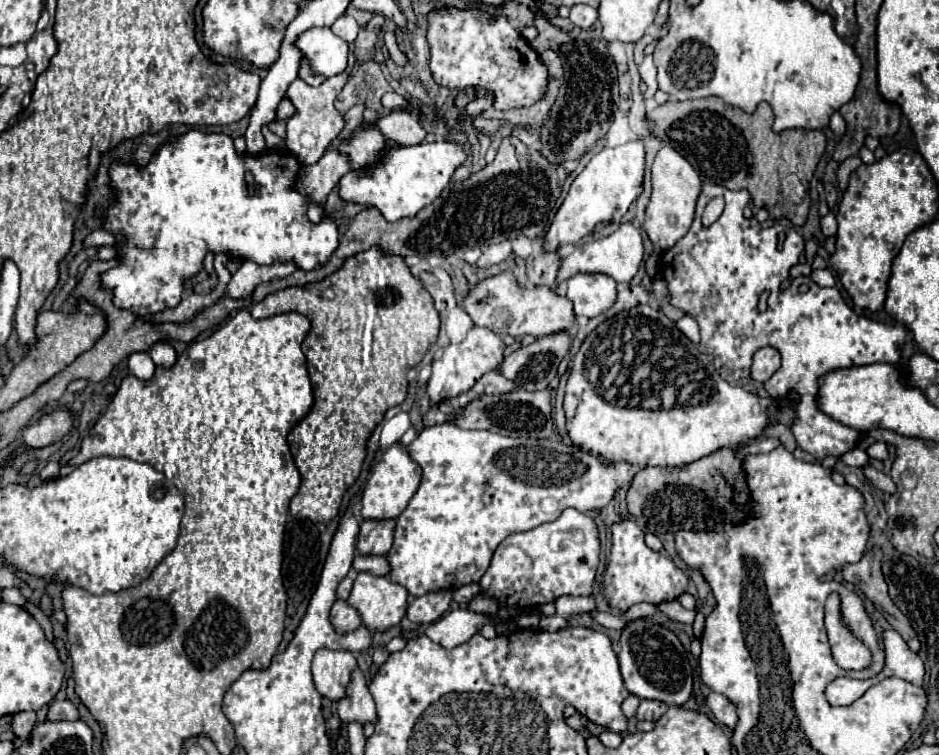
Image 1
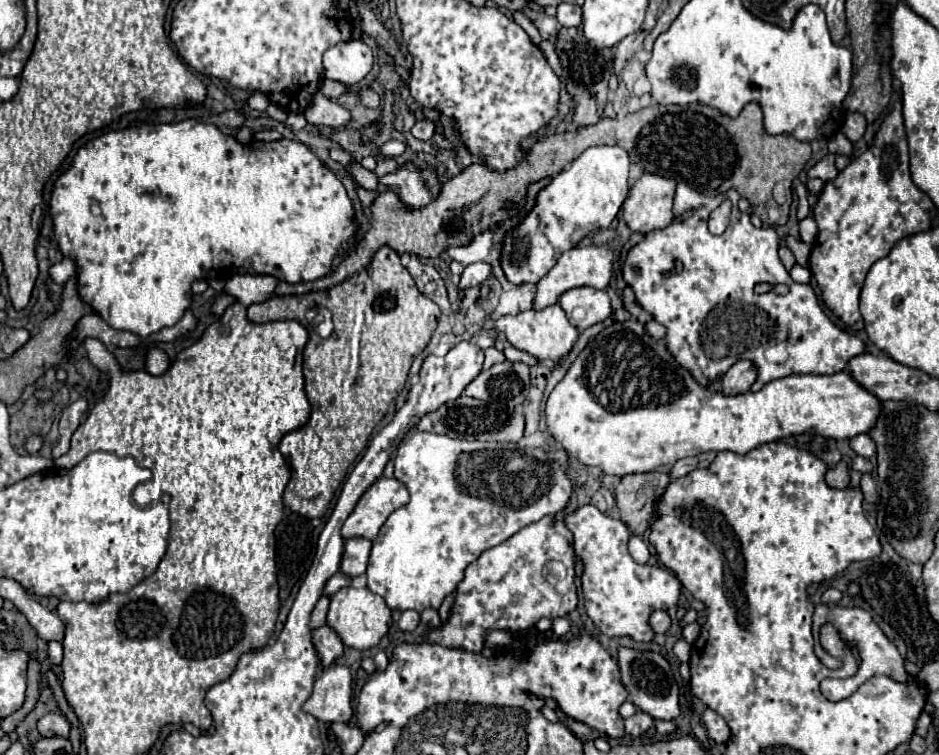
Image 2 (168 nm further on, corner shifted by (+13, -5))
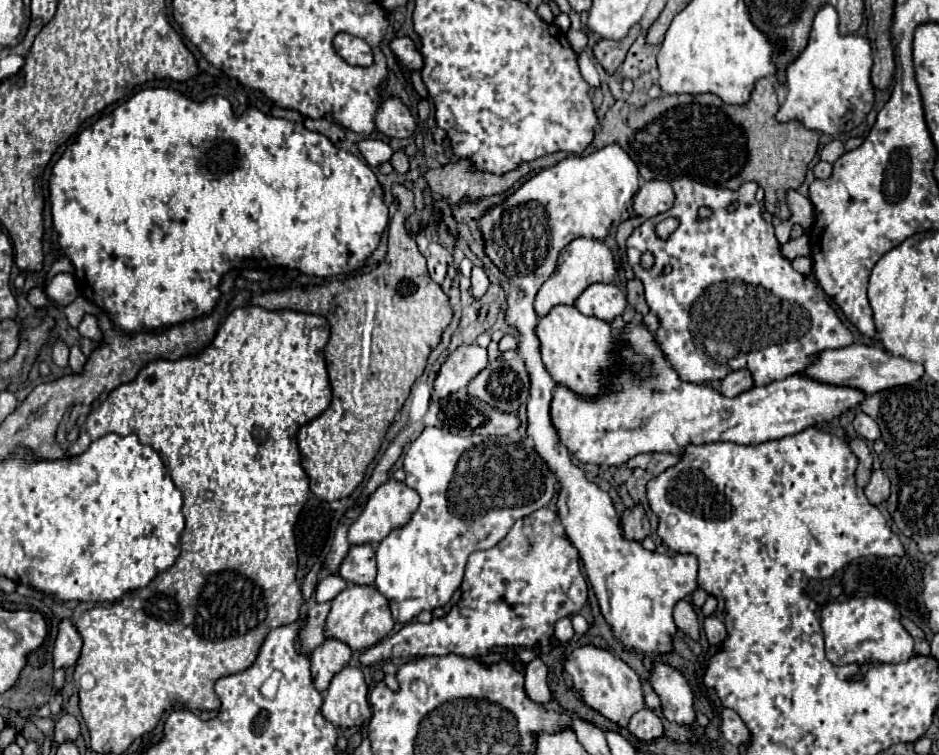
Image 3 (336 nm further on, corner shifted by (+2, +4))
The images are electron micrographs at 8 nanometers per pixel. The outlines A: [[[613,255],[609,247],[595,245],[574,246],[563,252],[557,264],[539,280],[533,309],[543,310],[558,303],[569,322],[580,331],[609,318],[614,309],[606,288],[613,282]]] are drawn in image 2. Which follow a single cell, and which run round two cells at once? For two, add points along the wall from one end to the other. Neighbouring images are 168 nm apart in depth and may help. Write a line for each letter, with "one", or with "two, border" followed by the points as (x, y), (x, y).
A: two, border (605, 289), (598, 289), (589, 285), (572, 287), (557, 300), (558, 302)

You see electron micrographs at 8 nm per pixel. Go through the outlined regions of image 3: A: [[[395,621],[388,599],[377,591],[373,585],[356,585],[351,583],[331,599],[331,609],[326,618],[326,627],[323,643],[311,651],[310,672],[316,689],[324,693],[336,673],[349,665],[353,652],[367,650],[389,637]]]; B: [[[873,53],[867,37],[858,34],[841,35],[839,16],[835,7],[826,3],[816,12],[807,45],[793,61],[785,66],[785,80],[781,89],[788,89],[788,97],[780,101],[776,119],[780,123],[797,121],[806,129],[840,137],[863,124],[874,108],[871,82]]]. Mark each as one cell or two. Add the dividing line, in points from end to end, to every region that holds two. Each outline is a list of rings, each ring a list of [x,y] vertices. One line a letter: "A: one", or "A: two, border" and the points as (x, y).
A: two, border (326, 637), (333, 636), (343, 641), (353, 651)
B: one

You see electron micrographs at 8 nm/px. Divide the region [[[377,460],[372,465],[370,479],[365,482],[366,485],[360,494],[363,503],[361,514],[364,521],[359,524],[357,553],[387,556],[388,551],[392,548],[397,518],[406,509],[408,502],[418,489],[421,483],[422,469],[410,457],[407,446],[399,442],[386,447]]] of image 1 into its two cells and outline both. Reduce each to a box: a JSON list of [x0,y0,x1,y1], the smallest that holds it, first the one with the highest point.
[[360,442,422,520],[357,518,397,556]]

